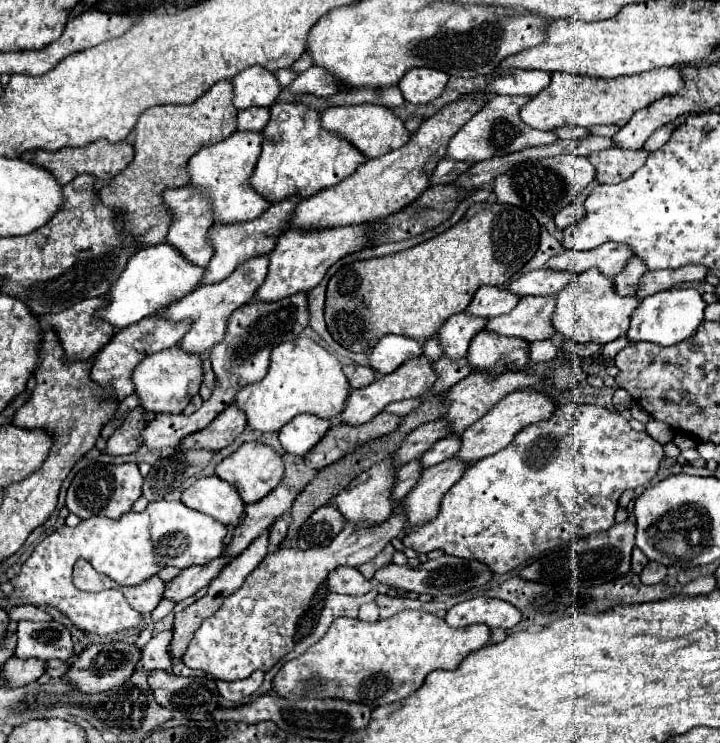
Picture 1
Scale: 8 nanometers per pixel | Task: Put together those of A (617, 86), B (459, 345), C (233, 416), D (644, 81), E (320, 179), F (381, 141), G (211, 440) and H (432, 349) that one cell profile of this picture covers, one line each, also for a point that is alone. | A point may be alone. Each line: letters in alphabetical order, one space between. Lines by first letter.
A D
B
C G
E
F
H

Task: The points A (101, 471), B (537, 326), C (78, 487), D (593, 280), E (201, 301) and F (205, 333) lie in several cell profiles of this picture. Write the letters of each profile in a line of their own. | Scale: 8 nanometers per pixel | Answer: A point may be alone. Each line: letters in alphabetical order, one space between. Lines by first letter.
A C
B
D
E F

